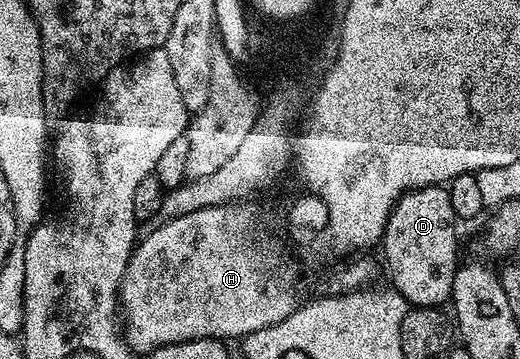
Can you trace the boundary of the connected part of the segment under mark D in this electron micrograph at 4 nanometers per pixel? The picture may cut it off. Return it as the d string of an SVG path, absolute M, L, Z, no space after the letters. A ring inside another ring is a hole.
M446 187L417 188L395 203L383 228L381 249L391 275L390 287L401 293L408 305L434 308L450 301L455 270L461 263L454 224L457 219Z

